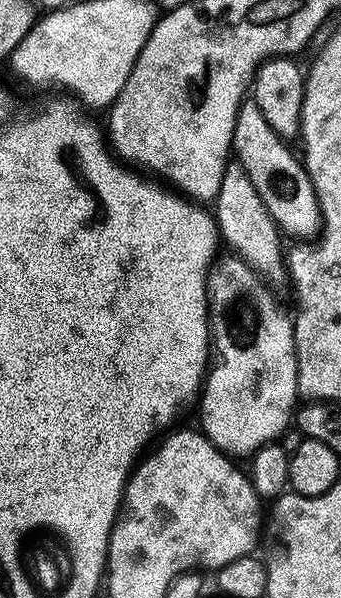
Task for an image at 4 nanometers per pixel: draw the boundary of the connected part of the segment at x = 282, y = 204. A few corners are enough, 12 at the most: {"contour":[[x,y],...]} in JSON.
{"contour":[[253,99],[238,111],[234,160],[287,238],[313,219],[304,164]]}

